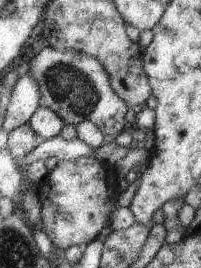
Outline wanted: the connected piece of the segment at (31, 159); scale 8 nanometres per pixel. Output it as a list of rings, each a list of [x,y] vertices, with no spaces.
[[[54,136],[46,139],[36,150],[32,150],[26,158],[17,159],[16,162],[20,165],[30,165],[38,160],[46,160],[46,158],[50,157],[56,157],[59,162],[80,160],[80,158],[94,158],[92,152],[94,152],[94,148],[85,144],[80,138],[66,140],[62,136]]]

